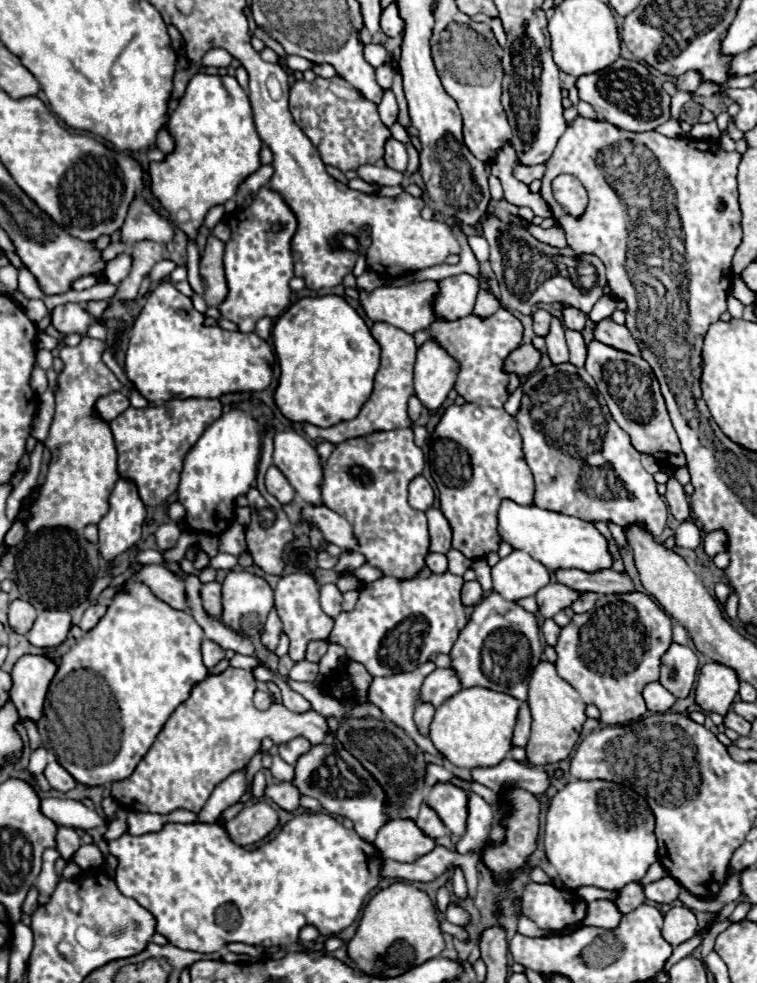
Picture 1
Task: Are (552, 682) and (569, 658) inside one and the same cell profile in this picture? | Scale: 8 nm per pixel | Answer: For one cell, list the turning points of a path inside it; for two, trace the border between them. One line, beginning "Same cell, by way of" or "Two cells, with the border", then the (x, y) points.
Two cells, with the border (555, 663), (559, 676), (569, 682), (579, 692), (586, 705)

